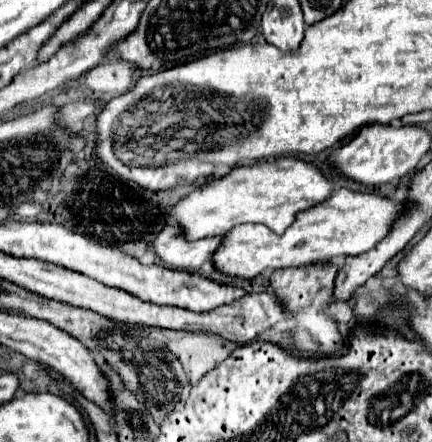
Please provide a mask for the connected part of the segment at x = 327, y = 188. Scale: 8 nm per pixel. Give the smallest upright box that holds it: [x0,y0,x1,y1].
[170,158,332,240]

